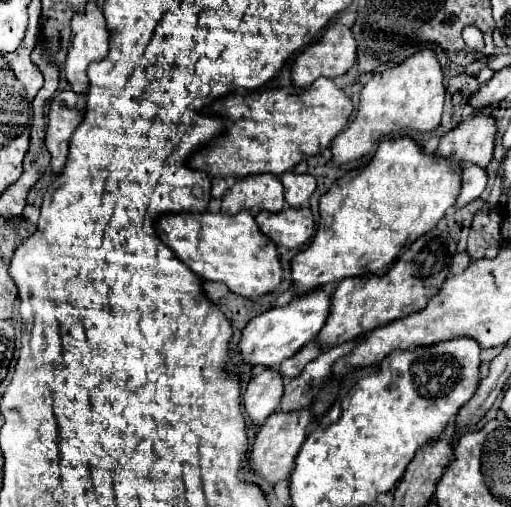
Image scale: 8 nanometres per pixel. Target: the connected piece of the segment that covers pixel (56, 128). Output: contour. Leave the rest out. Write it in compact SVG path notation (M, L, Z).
M70 87L58 91L50 103L46 147L52 155L50 165L54 173L60 173L66 165L70 137L74 129L82 123L84 111L86 111L86 97L74 97Z

